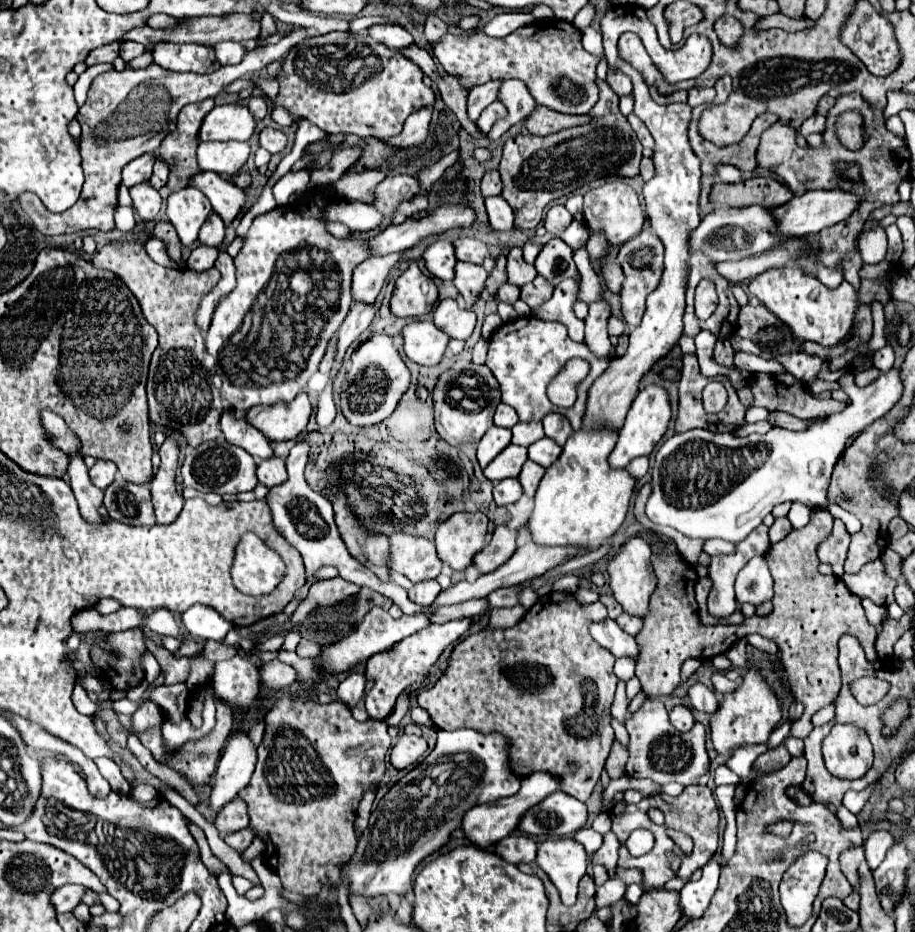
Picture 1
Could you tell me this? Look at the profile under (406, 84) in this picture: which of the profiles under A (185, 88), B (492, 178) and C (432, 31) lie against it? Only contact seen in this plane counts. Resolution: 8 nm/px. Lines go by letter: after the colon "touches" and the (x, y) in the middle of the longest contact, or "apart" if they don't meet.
A: touches (289, 50)
B: apart
C: apart

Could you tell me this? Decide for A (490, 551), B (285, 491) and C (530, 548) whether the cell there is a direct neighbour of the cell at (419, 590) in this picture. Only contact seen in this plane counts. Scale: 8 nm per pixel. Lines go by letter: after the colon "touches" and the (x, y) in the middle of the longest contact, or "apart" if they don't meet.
A: apart
B: touches (413, 601)
C: touches (436, 598)

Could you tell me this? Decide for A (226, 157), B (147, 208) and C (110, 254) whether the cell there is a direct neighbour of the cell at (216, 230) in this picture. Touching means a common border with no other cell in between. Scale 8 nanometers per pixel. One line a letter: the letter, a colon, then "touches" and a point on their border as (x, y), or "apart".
A: apart
B: apart
C: apart

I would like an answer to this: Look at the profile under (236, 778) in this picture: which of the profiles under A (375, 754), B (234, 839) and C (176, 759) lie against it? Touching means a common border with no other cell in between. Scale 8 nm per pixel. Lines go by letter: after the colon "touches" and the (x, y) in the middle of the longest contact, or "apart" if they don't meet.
A: touches (252, 772)
B: apart
C: touches (220, 755)

